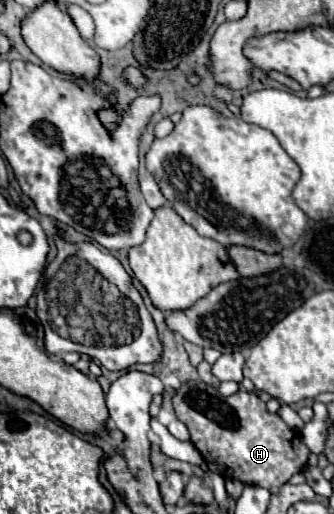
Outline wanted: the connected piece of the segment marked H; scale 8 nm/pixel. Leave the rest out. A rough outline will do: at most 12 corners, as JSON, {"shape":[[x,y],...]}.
{"shape":[[248,391],[172,395],[206,463],[278,493],[308,467],[300,433]]}

